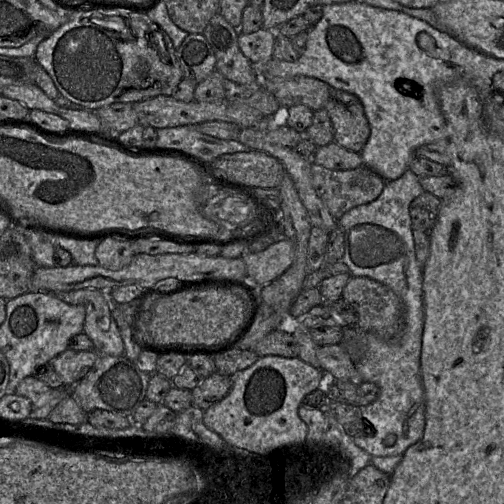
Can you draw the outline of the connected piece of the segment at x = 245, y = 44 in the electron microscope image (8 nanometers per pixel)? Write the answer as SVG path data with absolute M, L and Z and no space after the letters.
M264 27L250 34L241 33L238 45L241 52L253 63L265 63L273 58L276 32Z

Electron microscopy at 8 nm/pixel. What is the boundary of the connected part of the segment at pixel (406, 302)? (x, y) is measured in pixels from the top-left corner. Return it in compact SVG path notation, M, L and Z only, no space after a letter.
M408 169L400 178L387 181L376 200L349 210L338 220L338 225L344 233L342 261L348 266L350 274L368 277L386 285L402 303L402 326L398 335L384 340L374 333L366 333L366 351L364 356L354 363L363 382L372 382L378 386L379 396L371 404L360 407L363 419L371 425L371 435L353 437L353 442L360 449L376 457L403 455L411 445L422 438L425 428L425 395L420 372L424 325L423 266L416 259L409 211L411 202L425 192L419 179Z

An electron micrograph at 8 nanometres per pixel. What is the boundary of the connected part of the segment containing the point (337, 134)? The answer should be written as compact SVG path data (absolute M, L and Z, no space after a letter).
M331 87L325 110L334 128L334 142L360 153L370 137L371 129L359 98Z

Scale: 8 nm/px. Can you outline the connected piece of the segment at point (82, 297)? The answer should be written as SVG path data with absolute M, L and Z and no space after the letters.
M79 289L50 293L68 304L85 307L83 332L93 341L99 355L124 355L124 343L110 310L107 291Z

